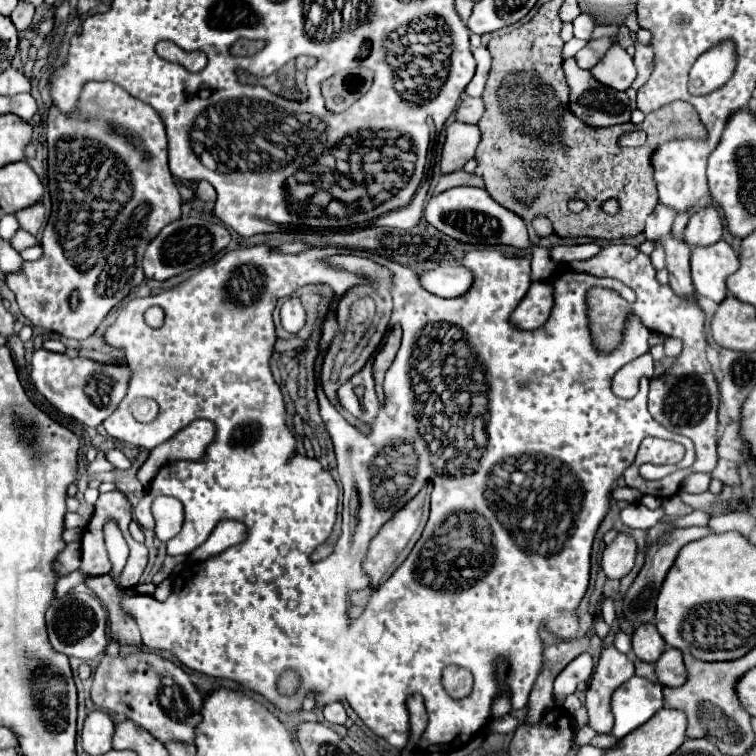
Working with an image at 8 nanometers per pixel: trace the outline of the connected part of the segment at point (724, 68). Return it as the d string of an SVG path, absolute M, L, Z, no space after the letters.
M723 40L717 48L703 52L691 68L689 92L695 96L709 94L723 86L737 66L737 55L733 40Z

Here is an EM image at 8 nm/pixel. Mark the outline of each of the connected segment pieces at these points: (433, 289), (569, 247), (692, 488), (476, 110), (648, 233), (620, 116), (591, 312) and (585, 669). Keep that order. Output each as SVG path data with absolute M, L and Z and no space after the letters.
M455 266L455 268L437 268L419 274L421 286L429 290L435 296L441 298L455 298L461 296L473 282L473 276L467 268Z
M561 244L551 248L551 258L555 262L573 262L573 260L587 260L597 256L597 252L601 252L599 244Z
M691 474L683 480L681 484L681 492L687 492L687 494L701 494L709 488L709 476L707 474Z
M465 96L459 104L459 108L455 110L455 120L457 122L465 122L465 124L477 124L479 118L483 116L483 100L481 98L469 98Z
M657 204L657 208L649 214L647 218L647 226L645 226L645 238L647 240L659 240L663 236L667 236L671 232L673 220L675 220L677 212L673 212L673 208L665 208L665 204Z
M573 58L563 62L563 72L565 72L565 80L569 84L569 110L581 118L587 126L591 128L603 128L603 126L613 126L613 124L621 124L621 122L629 122L631 118L631 102L627 98L625 92L617 92L613 88L605 88L603 84L599 84L587 70L581 70Z
M592 288L587 296L589 328L593 343L602 352L611 352L622 340L622 298L609 289Z
M589 654L577 656L569 666L565 666L559 676L555 678L555 698L561 704L565 696L573 694L577 684L587 682L591 678L593 672L593 660L589 658Z

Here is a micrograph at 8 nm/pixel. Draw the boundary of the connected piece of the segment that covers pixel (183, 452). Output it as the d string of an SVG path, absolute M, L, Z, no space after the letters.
M195 420L173 438L151 450L145 464L137 472L137 478L144 487L149 487L153 478L169 462L175 460L201 460L207 444L215 436L215 426L209 420Z

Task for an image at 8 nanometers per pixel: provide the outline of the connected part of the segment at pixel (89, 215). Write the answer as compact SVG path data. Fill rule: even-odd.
M89 82L83 92L81 92L81 100L79 100L79 108L81 114L77 118L65 118L61 112L57 112L55 108L49 110L49 120L47 120L47 146L49 146L49 194L51 194L51 202L53 202L53 210L49 216L49 222L45 226L43 238L41 238L41 248L43 248L43 256L35 262L23 262L19 272L7 274L7 286L15 292L17 296L17 304L19 310L23 312L25 318L29 318L35 326L41 326L45 330L57 332L61 336L67 338L75 338L75 340L85 340L87 336L91 336L99 324L103 322L103 318L107 316L107 312L121 302L135 286L139 286L143 282L143 252L149 246L149 242L161 232L161 228L165 228L167 224L171 224L173 220L177 220L181 216L181 196L179 190L173 182L173 176L169 172L167 166L167 136L165 136L165 126L159 118L159 114L147 106L145 102L133 98L131 94L127 94L123 88L111 84L111 82Z

